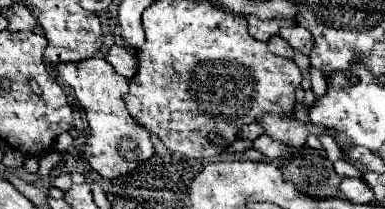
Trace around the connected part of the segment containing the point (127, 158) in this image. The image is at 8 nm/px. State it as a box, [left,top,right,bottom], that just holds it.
[57,58,153,178]

